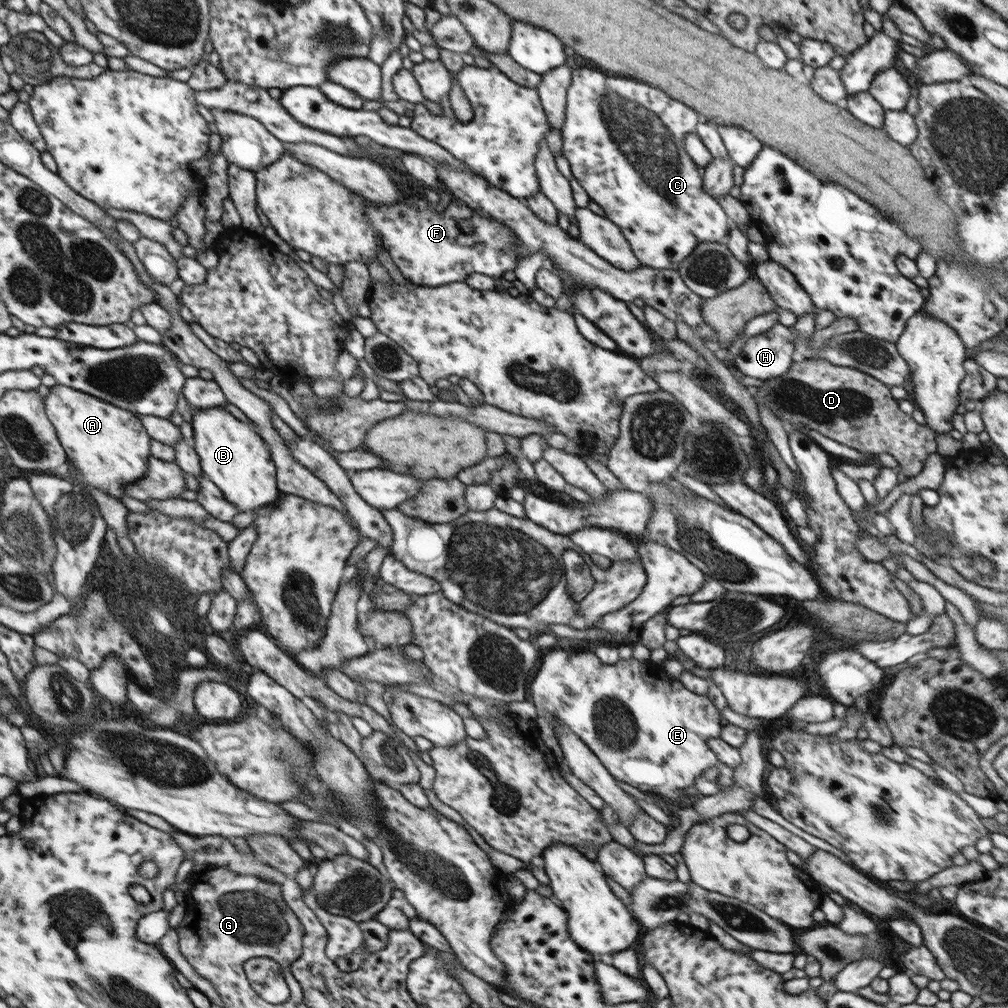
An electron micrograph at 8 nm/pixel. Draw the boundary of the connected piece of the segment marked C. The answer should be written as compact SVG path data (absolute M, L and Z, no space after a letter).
M573 66L571 72L570 87L568 87L565 119L563 124L562 155L569 161L574 178L580 183L580 186L586 190L589 198L596 202L605 212L605 217L615 222L622 231L622 234L628 239L634 254L638 257L642 266L652 267L653 269L664 270L677 268L682 264L685 258L688 258L694 249L702 242L719 242L724 236L729 235L730 218L721 207L721 204L703 187L702 168L690 159L686 148L684 148L684 138L688 133L694 133L695 128L702 120L700 115L683 102L677 101L664 94L658 88L652 88L648 84L640 84L636 80L626 80L626 78L608 78L606 74L590 68L576 68Z

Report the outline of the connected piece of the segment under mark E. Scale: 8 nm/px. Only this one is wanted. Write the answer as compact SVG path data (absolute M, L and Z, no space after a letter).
M553 647L540 662L540 668L538 668L538 672L536 672L536 676L534 676L532 684L530 684L530 694L532 694L532 702L534 702L533 704L537 710L537 716L542 716L542 718L545 718L554 726L553 730L556 738L559 738L557 728L560 725L566 725L596 754L597 758L602 761L602 766L610 772L612 778L627 782L634 786L634 788L638 788L638 790L654 798L660 796L666 799L680 800L680 795L684 794L682 790L688 788L688 786L694 786L694 779L697 779L709 768L716 768L719 771L717 785L720 791L730 789L735 781L734 768L728 768L726 763L722 763L707 743L709 738L718 738L720 736L721 728L723 727L720 725L721 711L712 703L712 700L708 698L707 694L696 694L688 690L678 679L672 678L667 673L664 673L659 664L654 664L650 660L639 661L634 657L630 657L627 660L620 659L617 663L604 664L594 653L576 653L570 650L566 652L566 650L562 650L562 648Z

